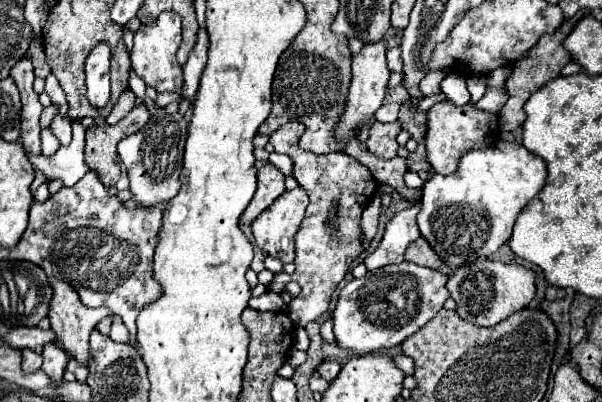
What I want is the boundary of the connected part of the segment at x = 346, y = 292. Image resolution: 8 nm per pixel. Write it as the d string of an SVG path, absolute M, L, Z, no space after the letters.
M402 261L400 265L386 265L384 269L368 271L364 277L348 281L340 291L338 305L332 313L338 347L354 355L366 355L400 345L432 321L442 309L444 301L450 297L446 281L448 277L442 271L408 261Z

